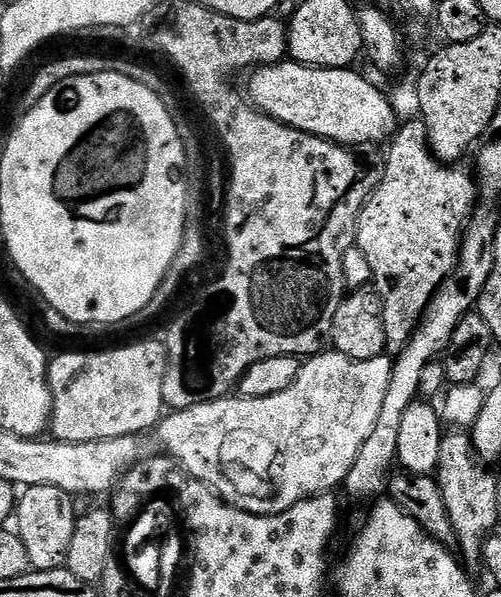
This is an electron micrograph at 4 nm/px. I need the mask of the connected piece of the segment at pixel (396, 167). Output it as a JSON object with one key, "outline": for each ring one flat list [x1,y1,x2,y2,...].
{"outline":[[413,119,397,128,394,136,391,138,388,149,388,162,385,163,384,178,373,188,371,197,364,204,364,208,360,210,360,222,356,224,356,243,357,249,366,255,366,260,370,263,370,271,372,272,372,282,376,293,380,297,380,314,384,320,384,330,386,331,386,350,389,354,399,355,404,350,406,343,412,338,412,332,420,326,420,319,423,317,428,304,432,301,432,296,438,291,438,287,448,278,453,271,456,270,456,263,460,260,460,243,462,234,478,205,478,182,471,172,468,173,464,167,449,167,443,161,439,161,428,147,428,128,425,127,423,121]]}

